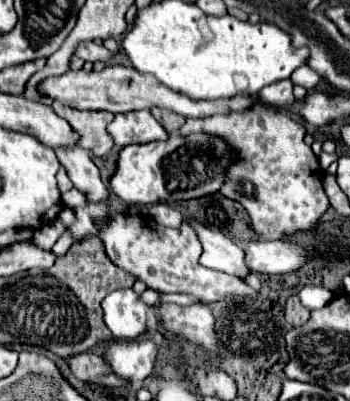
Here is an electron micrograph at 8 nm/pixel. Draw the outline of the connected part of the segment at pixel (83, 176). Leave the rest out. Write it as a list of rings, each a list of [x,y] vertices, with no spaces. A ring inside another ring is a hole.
[[[74,145],[68,149],[58,149],[56,157],[66,167],[68,177],[72,179],[74,187],[84,191],[90,203],[99,203],[102,199],[110,197],[104,183],[100,181],[98,167],[92,163],[90,155],[84,149],[80,149],[80,145]]]

